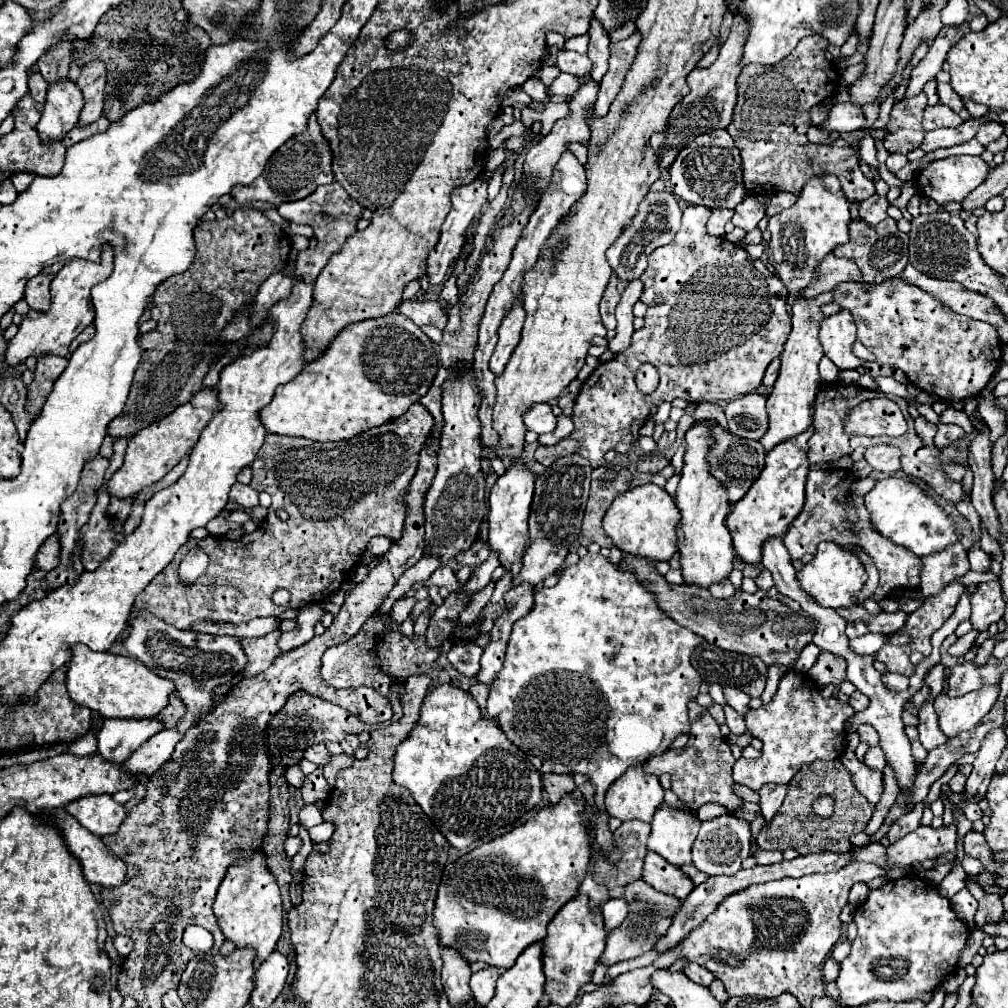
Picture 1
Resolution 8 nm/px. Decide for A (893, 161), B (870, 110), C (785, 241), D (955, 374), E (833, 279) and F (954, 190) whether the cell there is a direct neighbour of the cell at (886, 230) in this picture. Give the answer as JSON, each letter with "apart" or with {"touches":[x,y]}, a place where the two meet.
{"A":"apart","B":"apart","C":{"touches":[848,237]},"D":{"touches":[879,282]},"E":{"touches":[853,261]},"F":"apart"}

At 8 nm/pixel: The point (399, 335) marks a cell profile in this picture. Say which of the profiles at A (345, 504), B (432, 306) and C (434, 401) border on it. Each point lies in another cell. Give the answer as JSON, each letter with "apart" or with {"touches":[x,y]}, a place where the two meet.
{"A":{"touches":[342,439]},"B":{"touches":[409,318]},"C":{"touches":[430,385]}}

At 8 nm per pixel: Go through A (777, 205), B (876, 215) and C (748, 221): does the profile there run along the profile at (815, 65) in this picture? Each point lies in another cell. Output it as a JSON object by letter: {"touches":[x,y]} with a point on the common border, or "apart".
{"A":{"touches":[784,191]},"B":{"touches":[867,197]},"C":{"touches":[756,194]}}

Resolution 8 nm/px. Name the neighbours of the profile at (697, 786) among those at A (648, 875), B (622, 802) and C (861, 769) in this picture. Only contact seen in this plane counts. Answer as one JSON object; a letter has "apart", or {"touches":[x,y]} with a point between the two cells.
{"A":"apart","B":{"touches":[648,772]},"C":"apart"}

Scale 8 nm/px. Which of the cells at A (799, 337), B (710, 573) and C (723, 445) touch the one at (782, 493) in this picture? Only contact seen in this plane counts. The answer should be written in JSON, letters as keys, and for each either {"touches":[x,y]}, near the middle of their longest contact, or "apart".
{"A":{"touches":[788,439]},"B":{"touches":[729,531]},"C":{"touches":[754,481]}}

